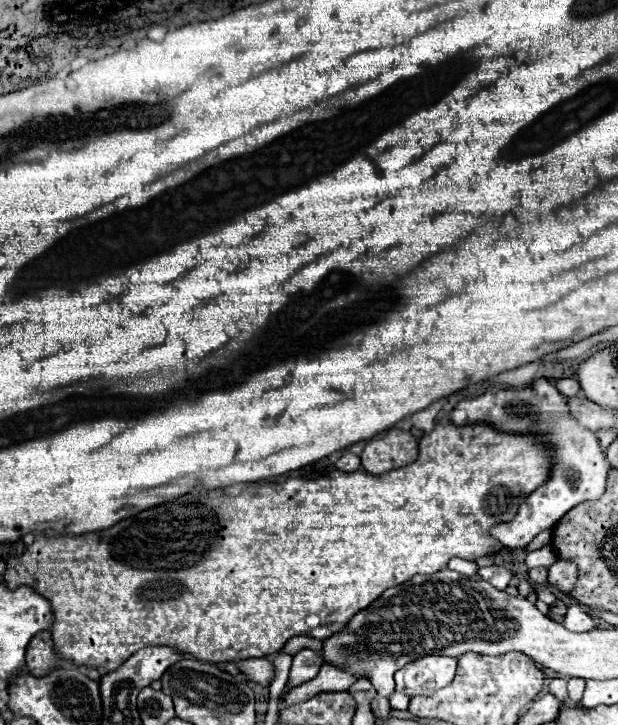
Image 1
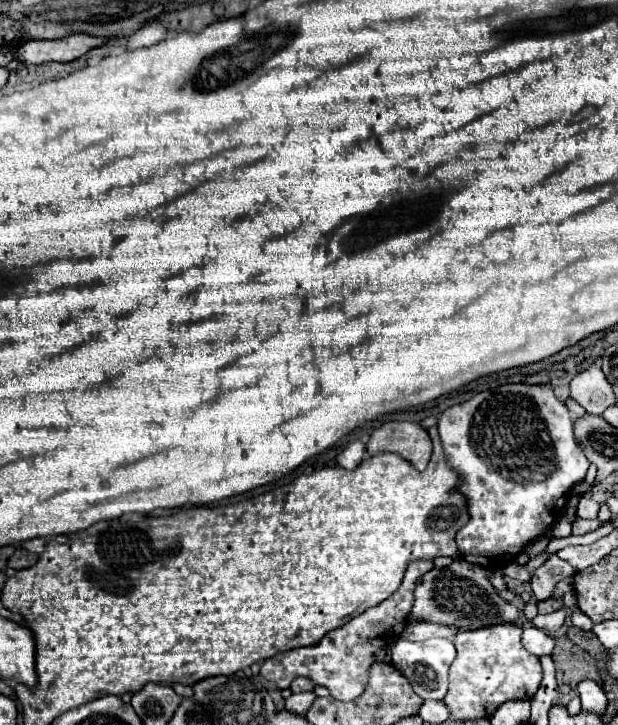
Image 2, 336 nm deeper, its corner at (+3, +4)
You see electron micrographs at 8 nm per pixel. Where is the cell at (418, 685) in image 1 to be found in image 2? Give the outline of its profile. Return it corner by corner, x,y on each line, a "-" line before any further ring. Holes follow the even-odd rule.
427,639
421,643
411,641
397,641
391,647
393,665
401,669
401,673
409,679
413,691
421,699
441,701
447,695
447,671
455,659
455,645
449,639

